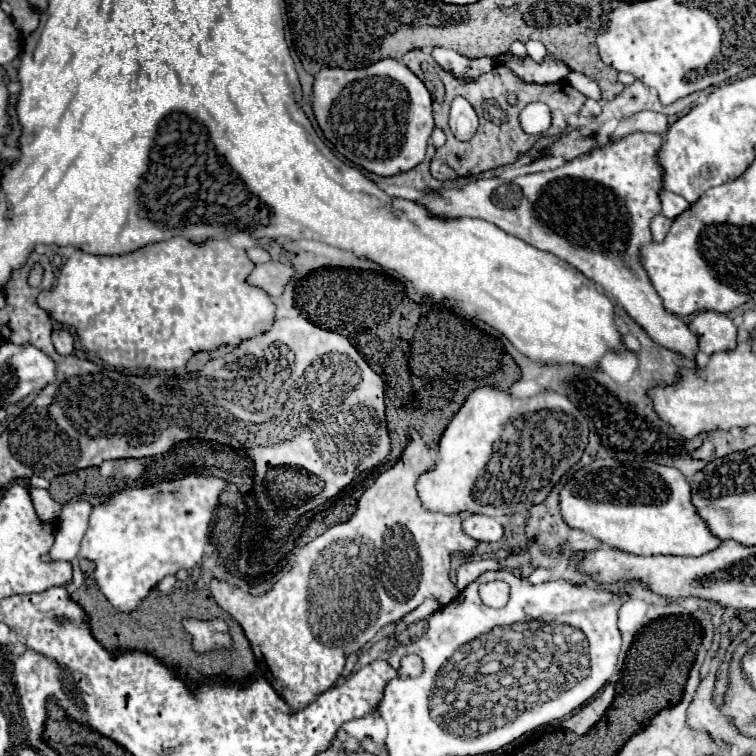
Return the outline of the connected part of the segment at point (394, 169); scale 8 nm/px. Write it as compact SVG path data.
M386 58L360 70L322 68L314 78L316 78L312 86L314 118L324 138L332 142L334 150L340 152L344 158L348 158L352 164L362 166L364 170L378 176L396 176L396 174L412 170L424 160L426 144L434 130L432 100L422 80L418 80L418 76L412 74L402 62Z

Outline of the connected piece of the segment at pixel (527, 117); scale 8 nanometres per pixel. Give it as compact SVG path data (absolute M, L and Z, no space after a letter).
M532 108L525 109L520 114L520 124L522 124L522 130L528 132L528 134L542 134L548 126L550 126L550 111Z

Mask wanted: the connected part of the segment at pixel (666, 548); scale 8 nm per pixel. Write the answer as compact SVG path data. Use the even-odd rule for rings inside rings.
M596 458L590 466L578 470L576 478L568 480L560 494L560 510L568 526L630 554L702 556L722 544L718 536L712 536L706 520L698 516L684 474L654 462L628 464Z

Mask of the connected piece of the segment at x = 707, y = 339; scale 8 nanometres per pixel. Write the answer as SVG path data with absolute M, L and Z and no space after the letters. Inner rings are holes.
M700 312L690 322L690 330L698 336L700 350L706 354L736 348L736 326L720 312Z

